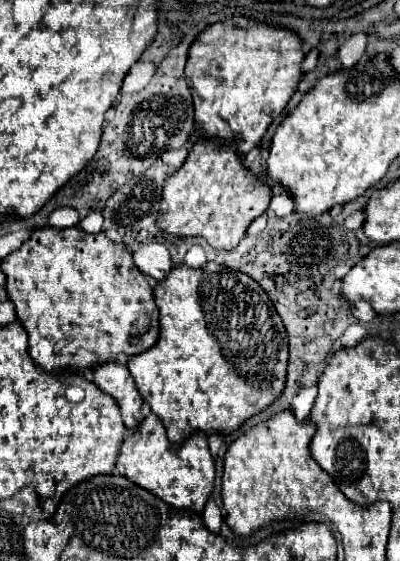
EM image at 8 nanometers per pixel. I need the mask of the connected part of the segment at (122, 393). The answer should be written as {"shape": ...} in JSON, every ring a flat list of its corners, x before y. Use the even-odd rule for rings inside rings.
{"shape":[[105,361,103,365,95,365,91,373,93,383,119,403,125,427,133,431,143,419,141,415,143,399,137,391,137,385,133,383,129,369,119,361]]}

